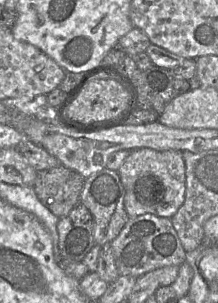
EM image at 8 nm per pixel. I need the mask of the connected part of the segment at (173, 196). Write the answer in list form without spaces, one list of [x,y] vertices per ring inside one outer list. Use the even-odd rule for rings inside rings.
[[[139,148],[129,152],[118,169],[121,183],[125,190],[124,207],[129,218],[143,214],[153,214],[158,217],[171,218],[185,200],[186,174],[183,151],[157,151],[150,148]],[[140,178],[154,178],[160,187],[158,199],[153,204],[144,204],[137,199],[135,185]]]

